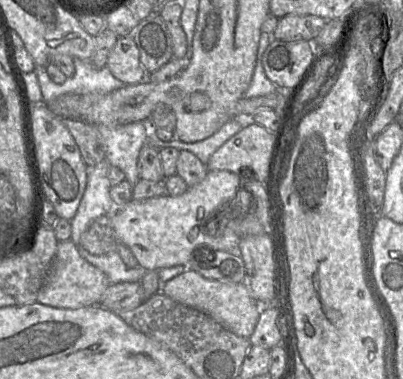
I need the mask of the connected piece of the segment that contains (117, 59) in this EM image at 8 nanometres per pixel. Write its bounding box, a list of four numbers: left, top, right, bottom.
[106,36,147,85]

